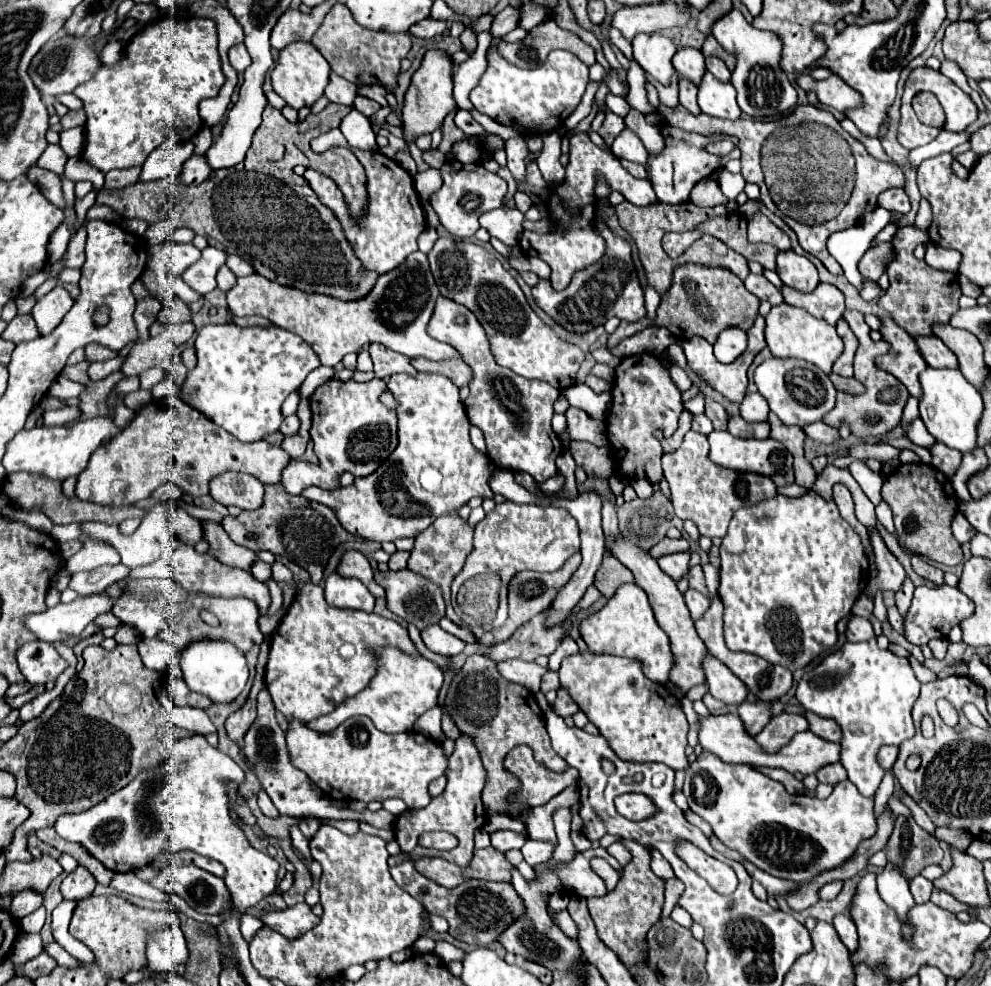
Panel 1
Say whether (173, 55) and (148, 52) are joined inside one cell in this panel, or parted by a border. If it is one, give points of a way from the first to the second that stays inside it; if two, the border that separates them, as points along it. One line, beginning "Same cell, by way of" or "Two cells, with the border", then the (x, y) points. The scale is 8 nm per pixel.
Same cell, by way of (153, 51)

